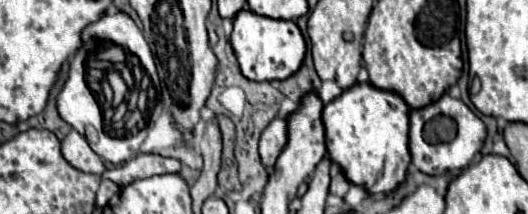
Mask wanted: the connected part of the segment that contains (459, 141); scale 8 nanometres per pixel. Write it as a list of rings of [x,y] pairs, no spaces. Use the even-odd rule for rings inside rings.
[[[444,94],[440,100],[436,100],[434,104],[426,106],[426,108],[420,108],[420,110],[412,110],[410,112],[410,154],[412,154],[412,164],[422,170],[424,174],[432,174],[432,176],[438,176],[438,174],[444,174],[446,170],[456,170],[456,168],[468,168],[472,164],[472,160],[476,158],[476,154],[480,152],[482,144],[484,144],[484,138],[486,138],[486,126],[484,122],[458,98],[452,98],[450,94]],[[438,114],[446,114],[450,118],[454,118],[456,126],[458,126],[458,134],[452,142],[442,142],[442,144],[428,144],[422,136],[422,130],[424,130],[424,124],[438,116]]]

